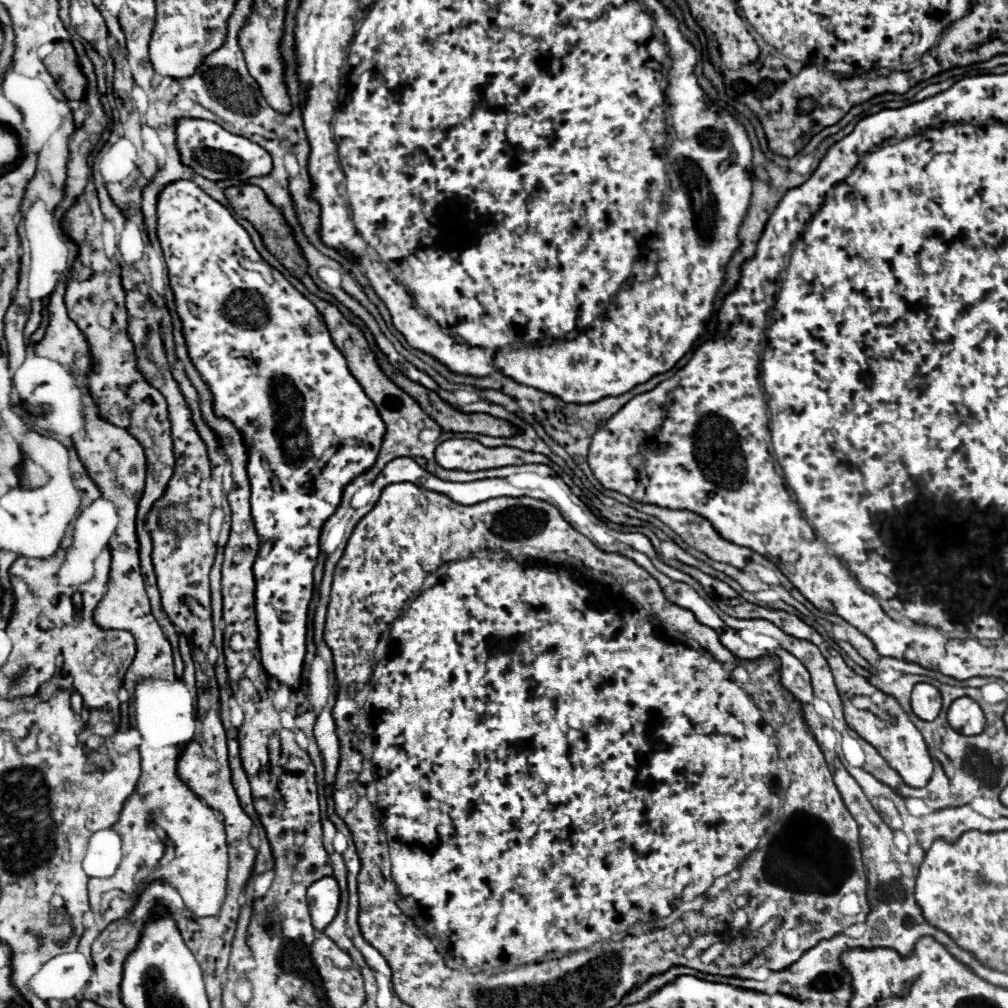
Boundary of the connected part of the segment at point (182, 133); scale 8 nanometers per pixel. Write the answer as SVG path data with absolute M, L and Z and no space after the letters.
M180 119L176 123L176 141L182 155L182 161L192 167L198 175L220 181L230 179L238 183L246 183L252 177L266 177L272 173L272 157L266 149L252 143L246 137L228 133L218 123L202 121L202 119Z

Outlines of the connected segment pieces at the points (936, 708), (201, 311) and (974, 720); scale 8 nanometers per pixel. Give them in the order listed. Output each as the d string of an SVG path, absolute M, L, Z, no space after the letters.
M918 683L912 691L912 711L924 719L924 721L934 721L940 713L942 707L942 697L940 691L930 685L930 683Z
M182 179L182 181L170 183L160 193L160 197L158 197L158 239L162 243L164 259L168 265L170 287L174 291L176 309L178 309L178 315L184 325L184 337L186 337L190 359L214 395L214 413L234 421L234 425L240 429L240 433L248 445L248 451L250 451L250 457L248 457L248 477L250 477L250 485L252 485L250 503L254 507L254 525L256 525L256 531L260 533L260 551L258 551L258 557L254 563L254 575L256 575L256 615L258 615L258 631L260 631L262 667L270 679L288 685L292 691L298 691L302 685L308 605L312 601L312 571L314 571L314 565L316 565L316 559L320 553L320 547L318 547L320 531L322 531L326 519L332 517L334 511L338 509L344 487L348 483L352 483L356 477L360 477L362 473L366 473L370 467L374 467L380 447L382 447L382 439L386 435L386 423L382 421L372 399L364 393L362 385L350 373L346 357L332 343L330 331L326 329L326 323L322 321L322 315L318 313L318 309L296 287L292 287L278 269L270 267L260 257L248 231L232 217L232 213L222 203L218 203L216 199L206 195L194 181Z
M960 697L948 709L948 723L962 735L978 735L984 729L986 719L976 701L970 697Z

